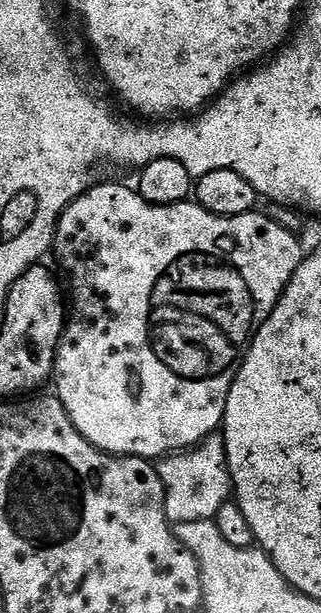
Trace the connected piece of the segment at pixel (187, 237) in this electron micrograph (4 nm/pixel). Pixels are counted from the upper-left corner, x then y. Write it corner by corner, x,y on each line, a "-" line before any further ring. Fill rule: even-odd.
97,183
92,189
76,197
63,211
57,224
57,234
53,236
52,252
57,253
57,261
69,280
67,297
71,304
67,309
65,329
61,332
51,381
52,384
57,384
55,396
63,403
79,435
83,435
83,439
87,439
96,449
118,457
160,459
182,449
192,449
206,437
218,432
225,420
227,395
237,378
237,372
241,370
241,362
245,360
253,334
269,318
302,263
301,239
298,234
287,231
287,227
283,227
278,221
272,221
261,211
220,217
192,200
180,201
174,205
152,205
141,197
136,188
129,186
128,189
125,185

